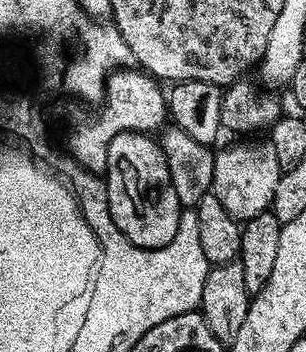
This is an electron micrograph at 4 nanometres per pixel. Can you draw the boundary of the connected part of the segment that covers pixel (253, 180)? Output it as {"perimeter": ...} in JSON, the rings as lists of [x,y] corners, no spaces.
{"perimeter":[[[268,139],[261,140],[243,142],[214,155],[212,193],[232,216],[243,222],[268,211],[283,171],[273,144]]]}

